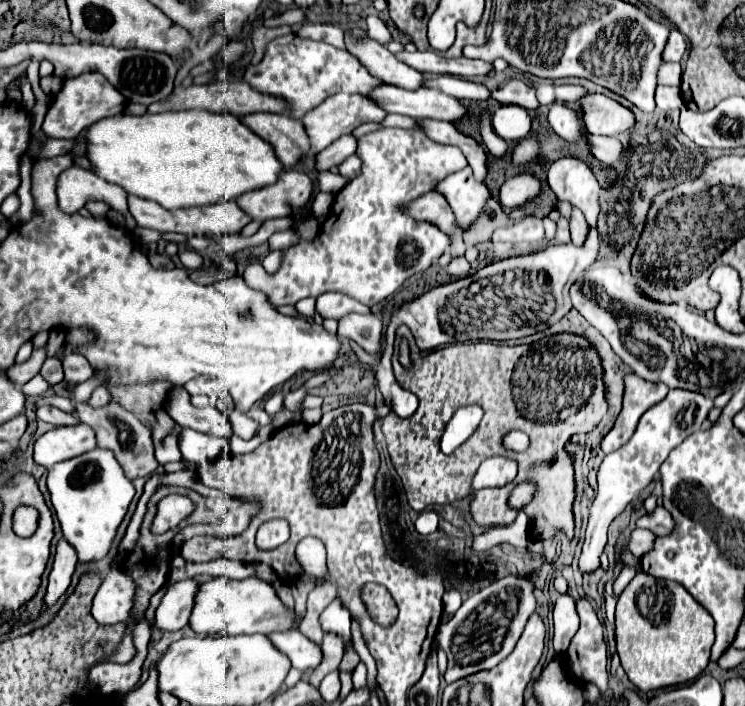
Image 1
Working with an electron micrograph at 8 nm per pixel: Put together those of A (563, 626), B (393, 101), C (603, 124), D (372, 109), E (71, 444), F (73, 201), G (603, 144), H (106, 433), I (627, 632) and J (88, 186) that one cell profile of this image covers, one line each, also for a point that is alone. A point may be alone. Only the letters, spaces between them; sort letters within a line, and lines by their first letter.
A
B
C
D
E
F J
G
H
I

